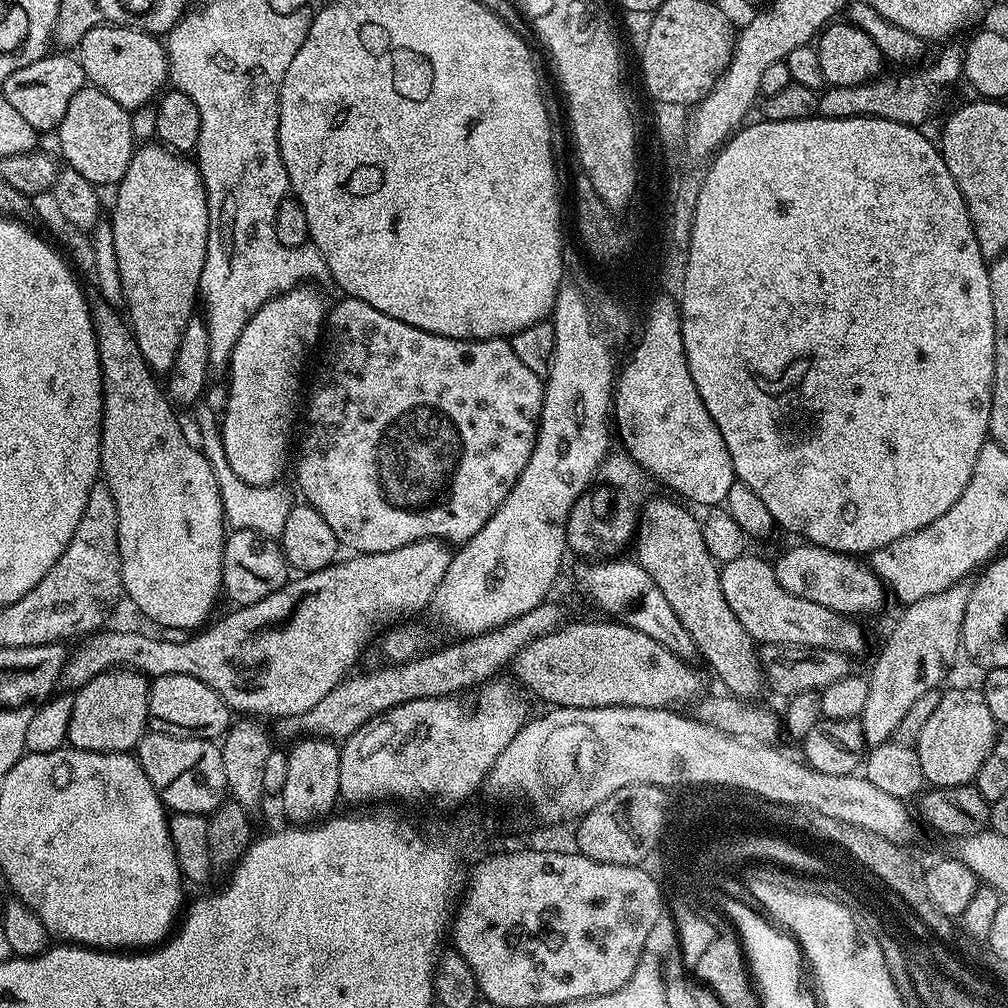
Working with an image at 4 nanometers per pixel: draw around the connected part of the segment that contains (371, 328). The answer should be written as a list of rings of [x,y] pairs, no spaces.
[[[344,296],[336,305],[331,305],[330,311],[326,316],[326,339],[323,341],[324,357],[320,360],[320,377],[316,380],[316,385],[312,388],[312,393],[308,396],[308,409],[303,409],[302,420],[304,424],[304,437],[300,440],[300,449],[294,452],[294,472],[296,468],[296,484],[300,487],[303,499],[314,510],[318,510],[318,514],[322,514],[322,518],[326,518],[326,526],[330,526],[330,530],[334,530],[337,541],[341,545],[344,544],[356,554],[366,552],[389,552],[395,548],[406,546],[415,540],[442,540],[451,542],[453,545],[459,546],[464,541],[474,538],[474,534],[478,534],[478,530],[482,530],[482,526],[486,526],[486,522],[498,510],[498,506],[502,506],[502,502],[510,494],[512,487],[518,482],[518,478],[522,474],[522,470],[526,470],[526,462],[530,462],[530,454],[536,445],[536,435],[540,429],[540,415],[544,406],[544,385],[545,381],[538,374],[534,374],[534,370],[529,370],[518,358],[518,354],[514,354],[511,343],[507,339],[497,338],[495,340],[455,340],[454,338],[446,338],[438,334],[430,334],[421,328],[410,326],[406,322],[398,322],[398,318],[390,318],[390,314],[382,314],[378,310],[374,310],[374,306],[370,306],[366,302],[362,302],[353,296]]]

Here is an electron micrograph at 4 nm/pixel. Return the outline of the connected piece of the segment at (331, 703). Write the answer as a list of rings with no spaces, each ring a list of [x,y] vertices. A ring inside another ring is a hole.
[[[545,602],[534,610],[526,610],[518,618],[506,622],[500,628],[483,632],[477,636],[457,639],[457,644],[450,644],[441,652],[422,654],[415,660],[403,664],[384,666],[374,672],[364,672],[361,676],[349,675],[314,710],[304,712],[300,716],[282,716],[275,721],[274,736],[277,741],[295,741],[305,734],[322,736],[329,740],[343,742],[355,734],[360,727],[375,716],[381,716],[399,704],[405,704],[418,698],[438,698],[462,694],[466,688],[473,689],[485,681],[499,677],[500,672],[509,667],[517,653],[521,652],[534,638],[542,638],[556,631],[565,623],[564,608],[560,604]]]

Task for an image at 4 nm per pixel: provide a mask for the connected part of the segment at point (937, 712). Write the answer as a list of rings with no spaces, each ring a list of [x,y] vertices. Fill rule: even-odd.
[[[979,687],[945,691],[914,745],[925,781],[937,788],[972,784],[978,770],[982,770],[982,762],[990,758],[997,731],[996,719],[990,714],[990,706],[986,706],[986,698]]]

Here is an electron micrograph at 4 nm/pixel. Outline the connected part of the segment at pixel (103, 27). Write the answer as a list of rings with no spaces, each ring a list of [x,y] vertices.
[[[100,24],[92,28],[78,45],[78,59],[85,81],[110,94],[118,106],[129,110],[149,107],[165,91],[170,80],[168,53],[165,45],[156,40],[159,39],[151,32],[119,28],[117,24]]]

